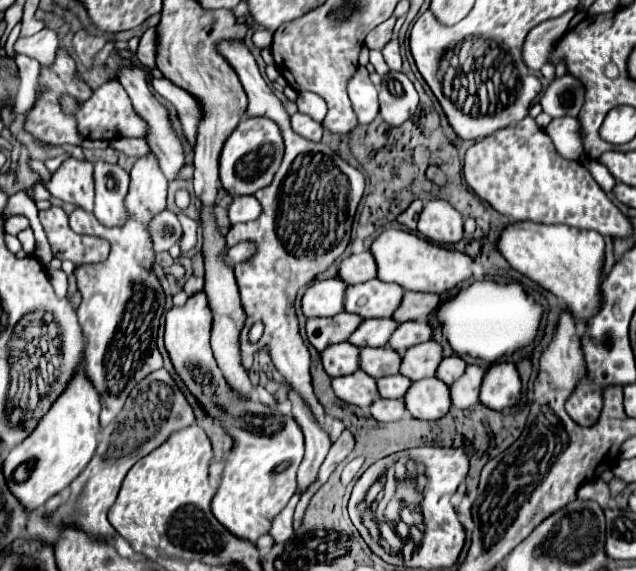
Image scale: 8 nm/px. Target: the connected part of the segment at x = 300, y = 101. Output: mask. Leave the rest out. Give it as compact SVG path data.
M300 92L296 98L296 104L302 114L308 114L316 122L322 122L326 116L326 102L312 92Z

